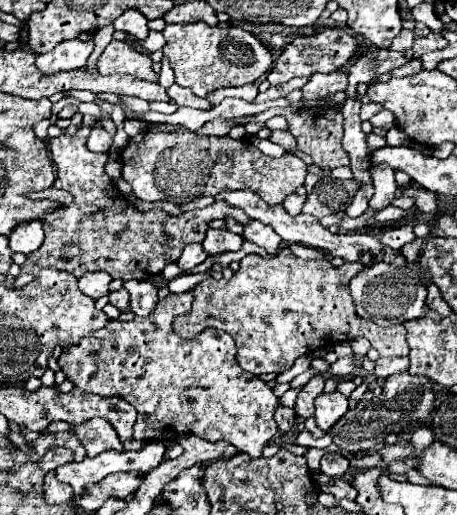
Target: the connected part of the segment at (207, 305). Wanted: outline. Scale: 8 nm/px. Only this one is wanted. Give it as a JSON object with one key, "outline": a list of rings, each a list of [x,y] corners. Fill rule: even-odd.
{"outline":[[[288,246],[270,258],[248,254],[240,260],[240,270],[230,280],[208,278],[192,288],[192,310],[176,318],[174,330],[182,338],[194,338],[208,326],[228,332],[238,346],[238,364],[256,376],[266,372],[280,374],[280,366],[292,366],[298,356],[306,354],[304,350],[332,348],[356,336],[368,338],[380,356],[408,356],[410,348],[402,324],[382,328],[372,320],[360,318],[354,310],[348,282],[364,268],[362,262],[344,262],[336,268],[328,260],[302,260]]]}

